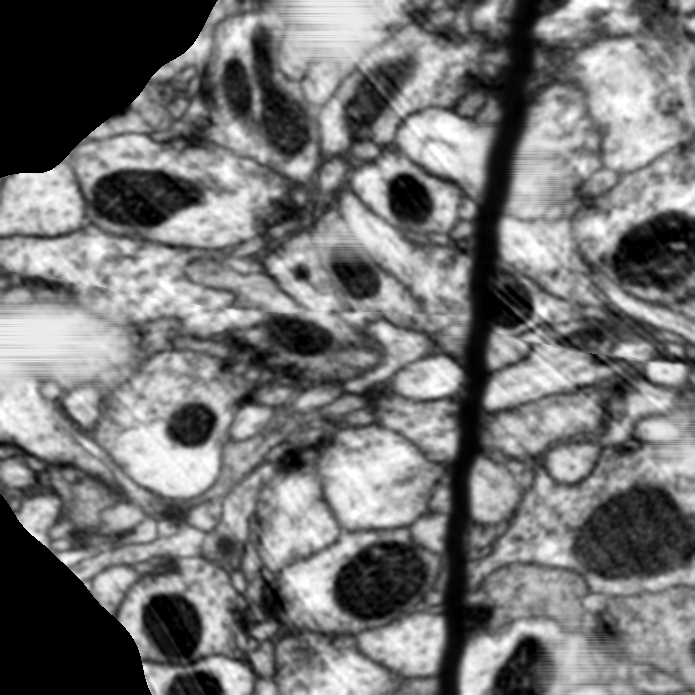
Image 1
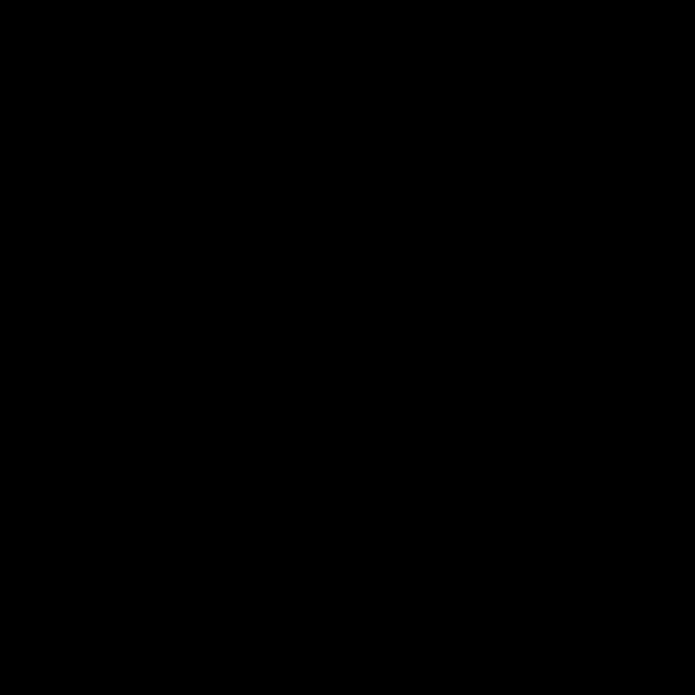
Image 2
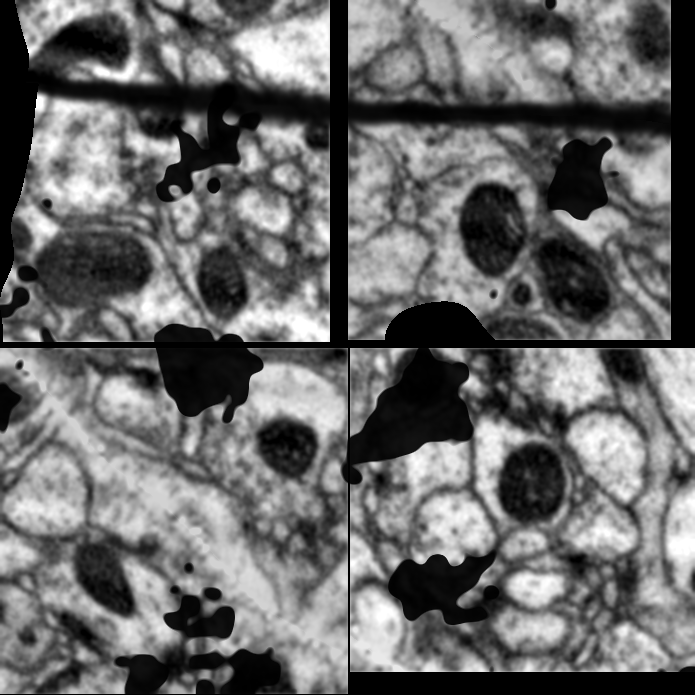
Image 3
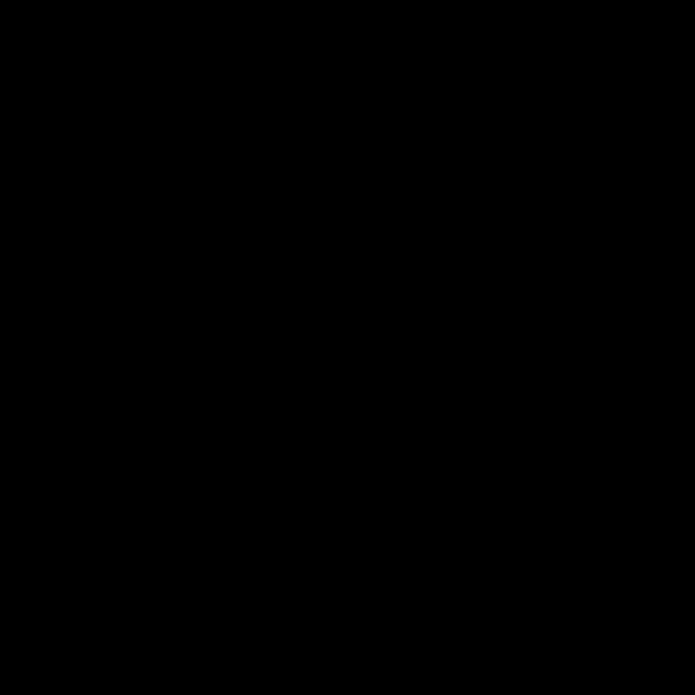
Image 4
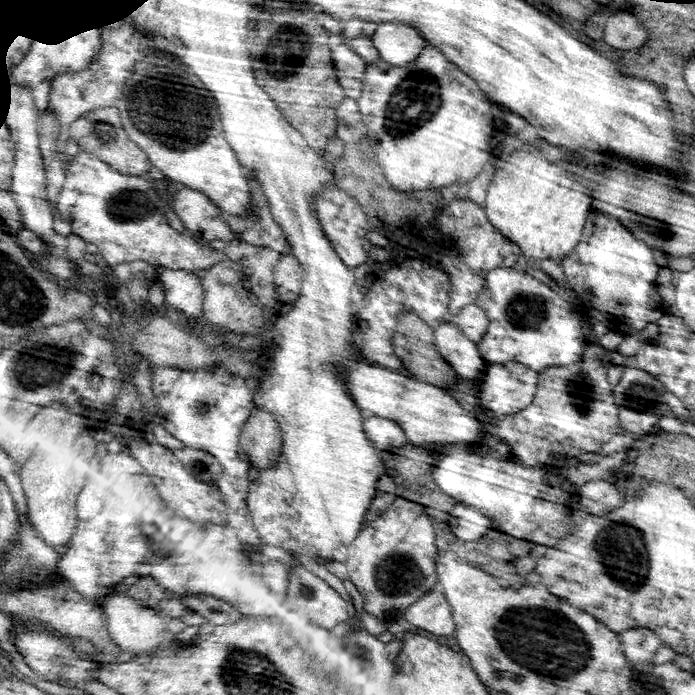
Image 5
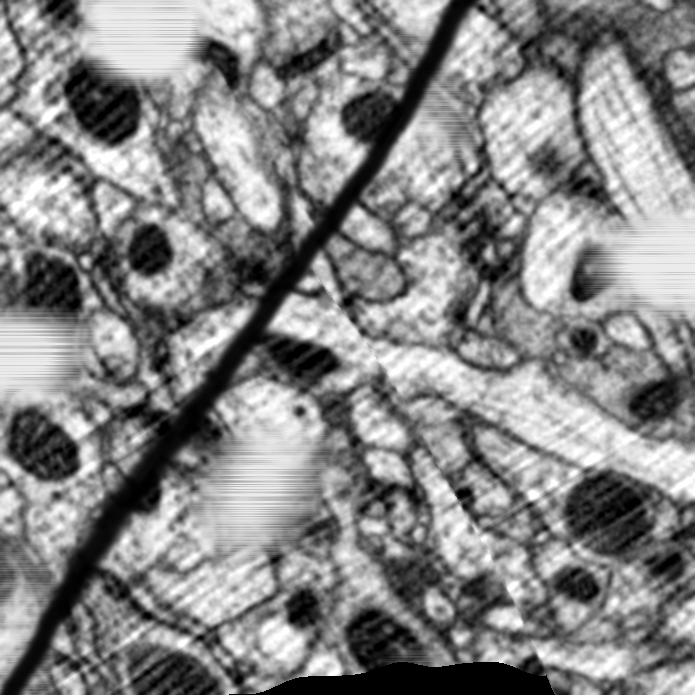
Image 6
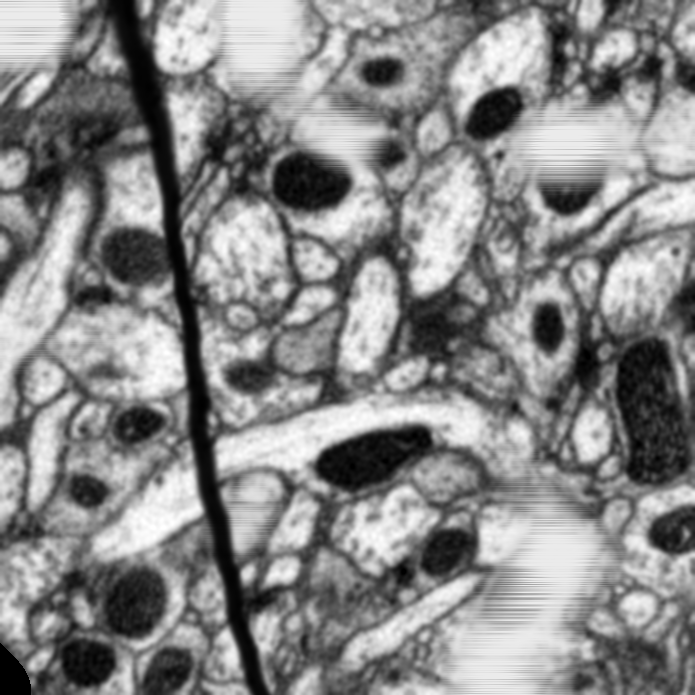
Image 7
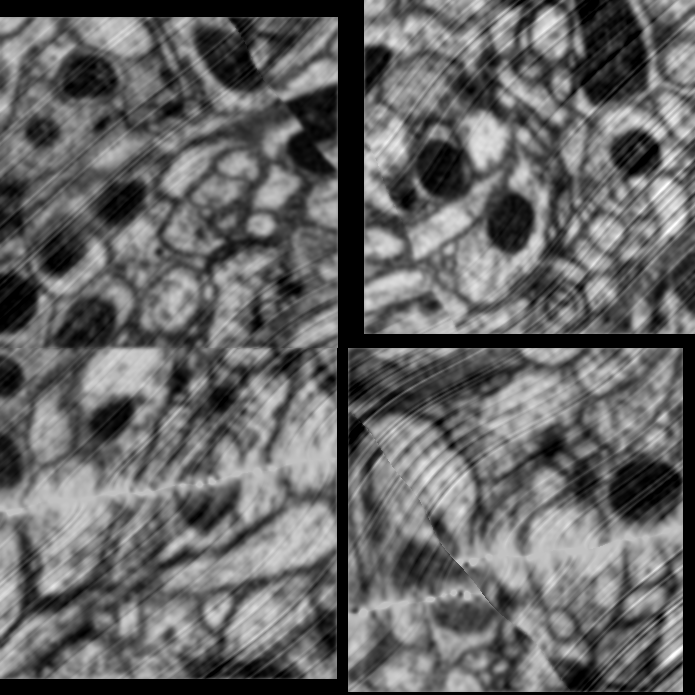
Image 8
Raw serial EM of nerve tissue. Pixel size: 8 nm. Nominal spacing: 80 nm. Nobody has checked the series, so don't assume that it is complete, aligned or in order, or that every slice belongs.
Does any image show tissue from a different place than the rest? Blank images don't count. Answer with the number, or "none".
none

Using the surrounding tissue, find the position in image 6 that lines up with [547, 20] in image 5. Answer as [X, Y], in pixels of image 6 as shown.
[687, 145]

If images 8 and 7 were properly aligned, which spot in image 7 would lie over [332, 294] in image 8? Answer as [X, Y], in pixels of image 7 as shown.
[336, 641]

